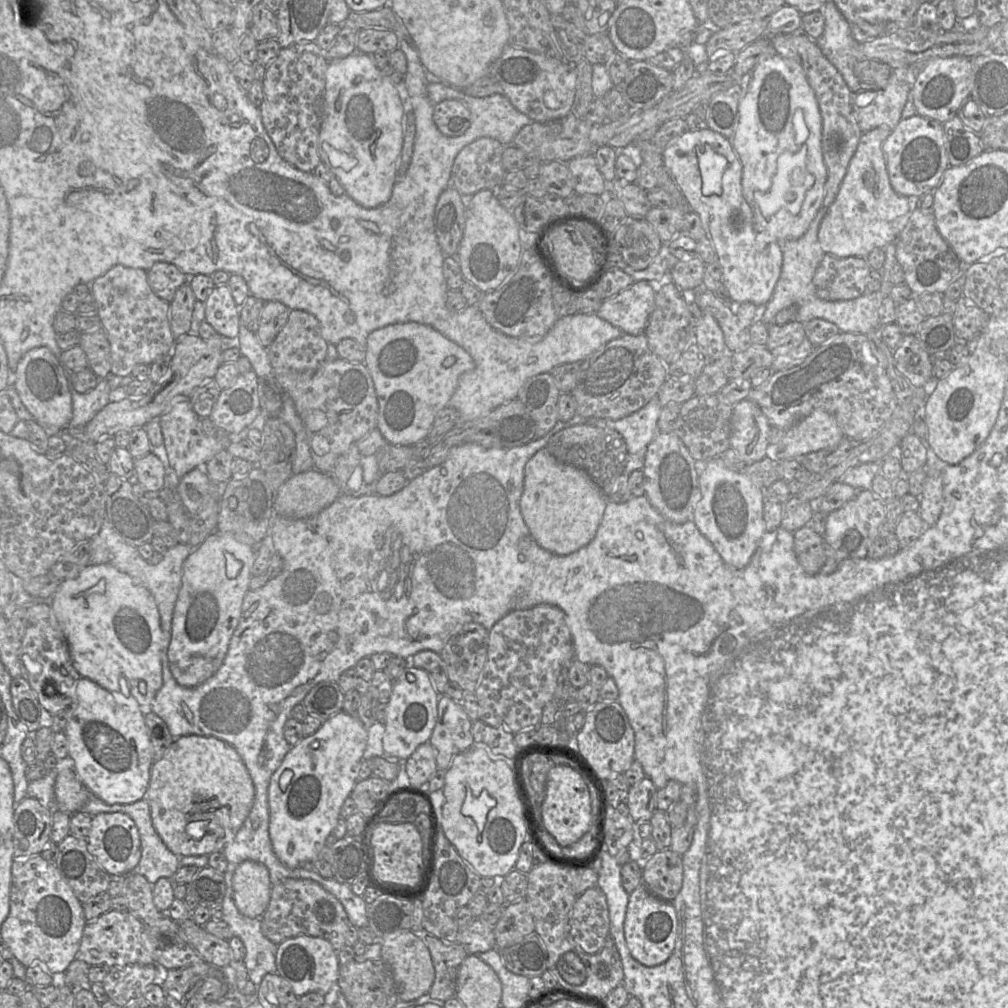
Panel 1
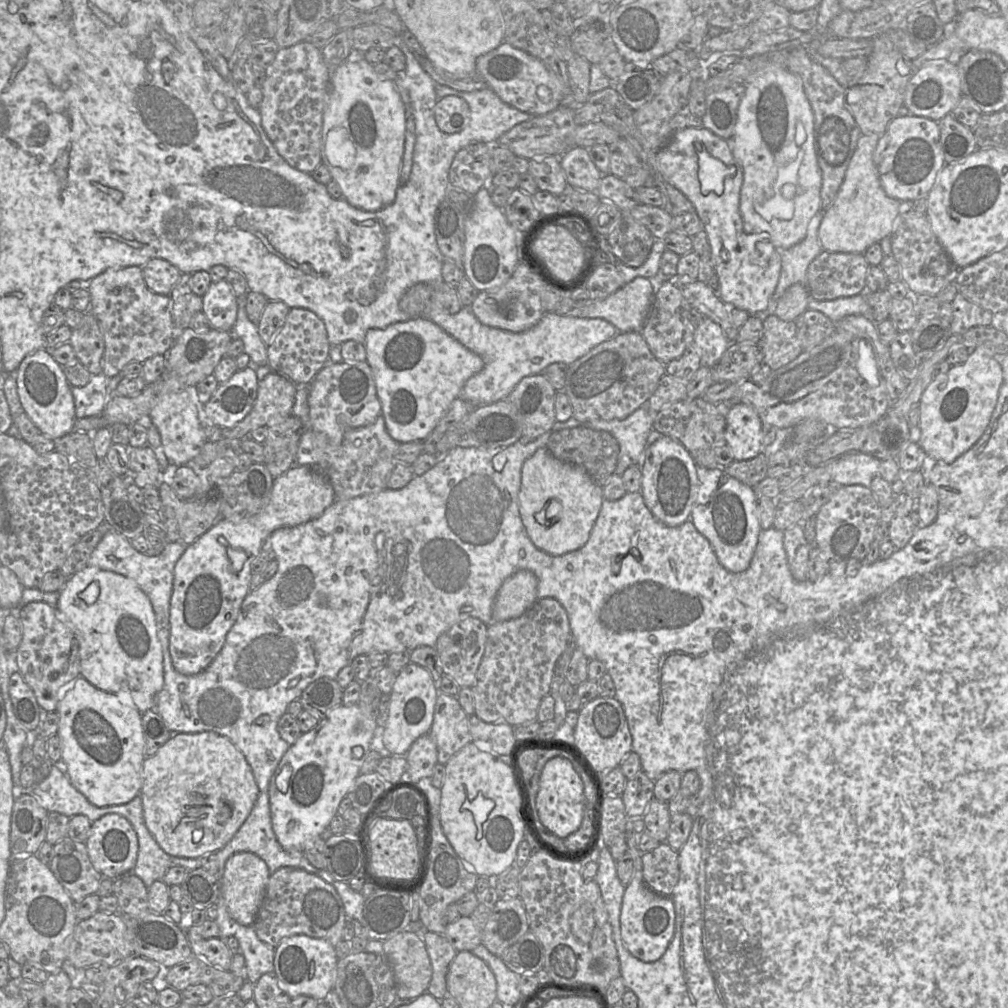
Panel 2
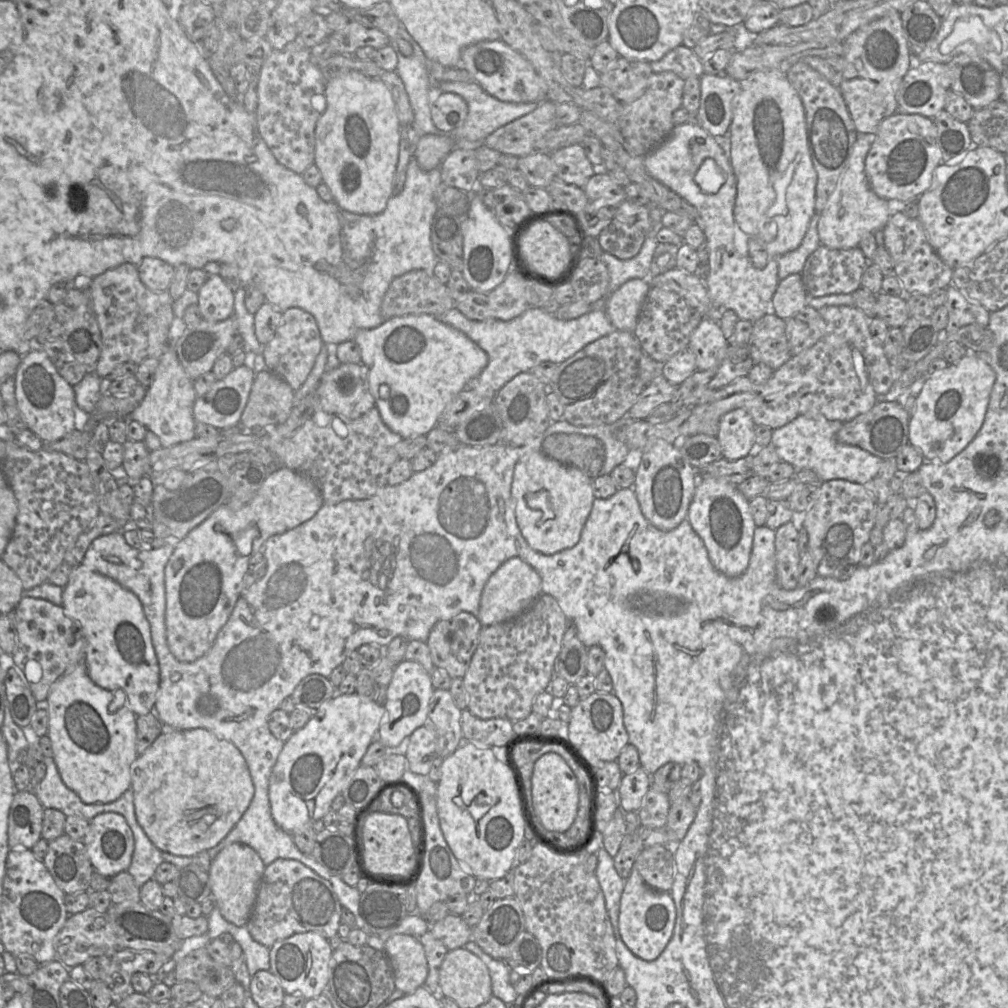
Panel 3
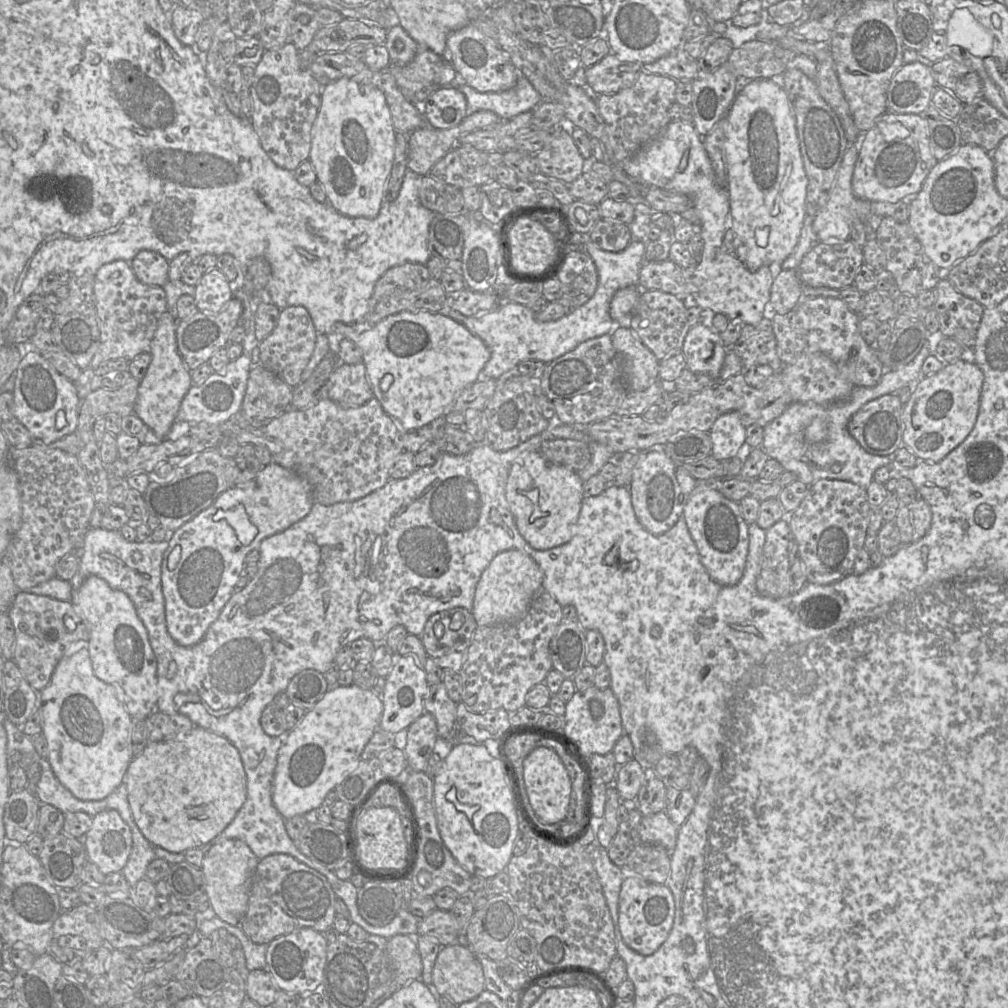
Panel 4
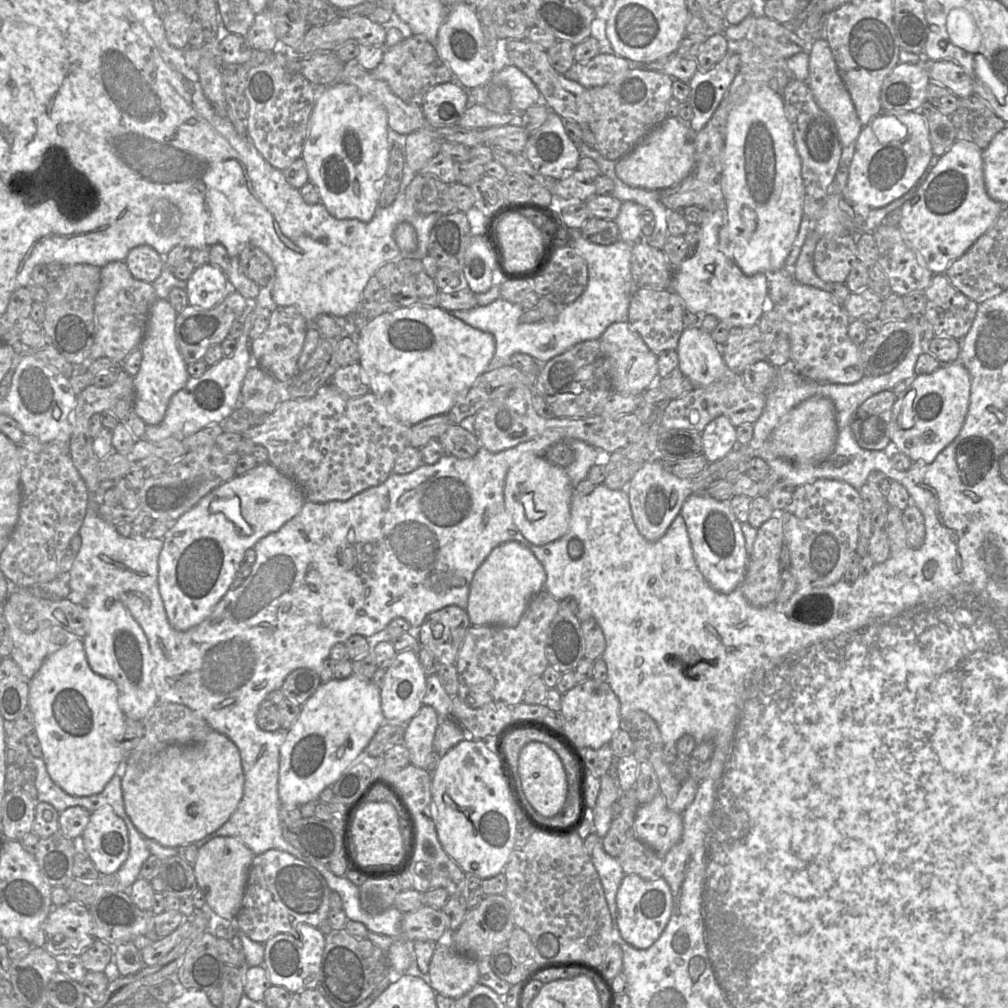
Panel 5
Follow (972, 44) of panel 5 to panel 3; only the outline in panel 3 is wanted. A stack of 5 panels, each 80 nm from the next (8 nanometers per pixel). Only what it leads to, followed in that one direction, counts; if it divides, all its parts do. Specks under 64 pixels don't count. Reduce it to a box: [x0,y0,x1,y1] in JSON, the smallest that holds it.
[941,16,1001,54]

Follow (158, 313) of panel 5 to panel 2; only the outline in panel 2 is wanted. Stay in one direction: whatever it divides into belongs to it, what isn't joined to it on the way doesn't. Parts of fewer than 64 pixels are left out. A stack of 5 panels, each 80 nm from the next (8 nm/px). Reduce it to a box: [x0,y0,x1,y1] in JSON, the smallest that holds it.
[149,387,207,467]

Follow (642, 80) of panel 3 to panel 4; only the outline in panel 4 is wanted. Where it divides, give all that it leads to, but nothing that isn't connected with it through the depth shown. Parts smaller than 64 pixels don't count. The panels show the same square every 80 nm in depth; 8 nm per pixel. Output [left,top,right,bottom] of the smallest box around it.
[586,53,641,95]

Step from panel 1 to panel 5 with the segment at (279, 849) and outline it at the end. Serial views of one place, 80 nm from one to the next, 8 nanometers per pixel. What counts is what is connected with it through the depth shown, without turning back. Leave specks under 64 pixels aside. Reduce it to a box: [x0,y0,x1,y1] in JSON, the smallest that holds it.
[278,675,385,806]

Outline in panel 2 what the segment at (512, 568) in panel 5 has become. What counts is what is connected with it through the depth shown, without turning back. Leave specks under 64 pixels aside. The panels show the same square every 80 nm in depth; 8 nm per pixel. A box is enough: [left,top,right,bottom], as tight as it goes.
[492,570,537,622]

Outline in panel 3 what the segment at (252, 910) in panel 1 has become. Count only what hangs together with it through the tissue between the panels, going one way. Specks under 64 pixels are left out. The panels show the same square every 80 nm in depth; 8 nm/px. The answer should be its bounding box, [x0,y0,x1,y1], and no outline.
[208,842,265,926]

